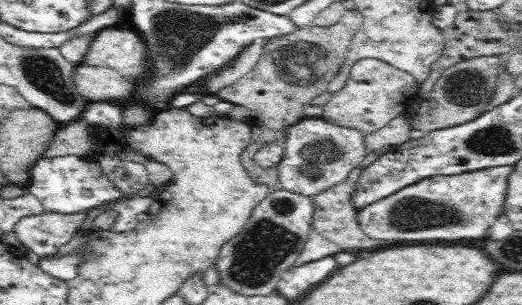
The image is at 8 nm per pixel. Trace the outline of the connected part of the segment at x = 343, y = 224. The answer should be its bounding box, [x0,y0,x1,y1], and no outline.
[312,165,382,254]

